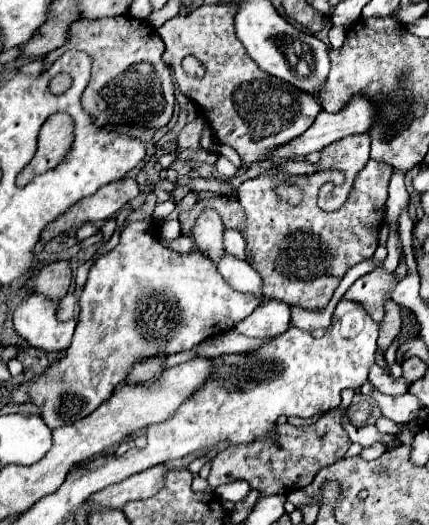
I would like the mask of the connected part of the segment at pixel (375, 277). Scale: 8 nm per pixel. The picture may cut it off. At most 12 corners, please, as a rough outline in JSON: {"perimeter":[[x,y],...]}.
{"perimeter":[[378,266],[358,278],[344,300],[360,302],[382,324],[396,272]]}

